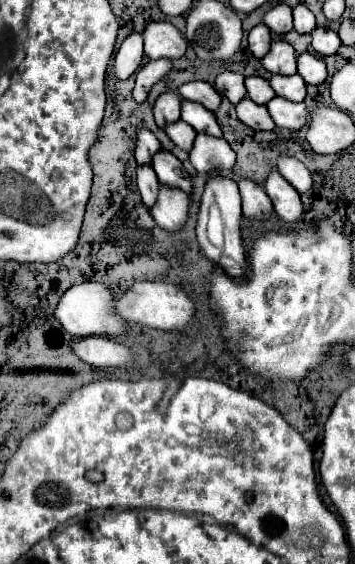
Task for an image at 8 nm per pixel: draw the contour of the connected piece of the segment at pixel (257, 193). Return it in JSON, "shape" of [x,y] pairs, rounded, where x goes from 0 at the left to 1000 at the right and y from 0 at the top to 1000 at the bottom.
{"shape":[[[673,317],[673,342],[685,353],[685,381],[707,388],[752,388],[769,378],[769,360],[746,335],[707,317]]]}

